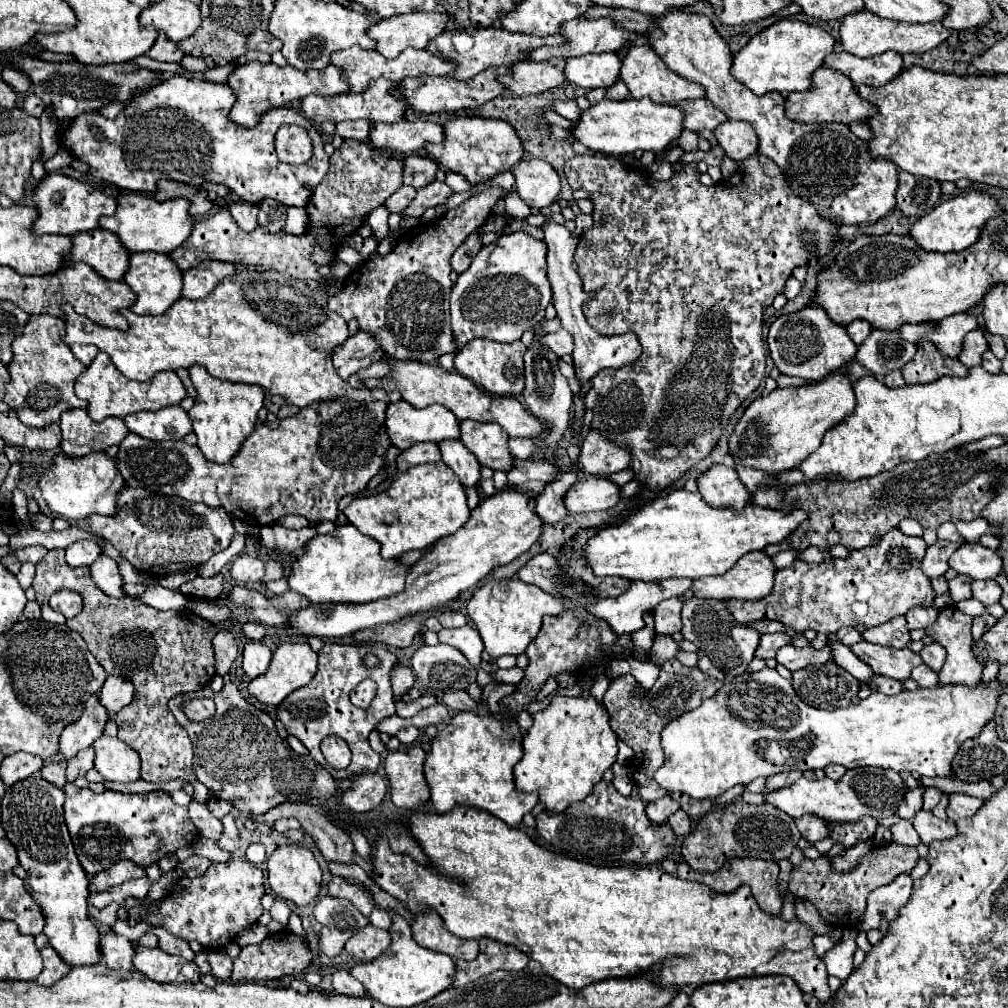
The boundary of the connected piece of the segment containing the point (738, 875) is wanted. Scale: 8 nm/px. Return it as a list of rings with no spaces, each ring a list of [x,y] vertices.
[[[732,859],[728,861],[720,871],[716,873],[696,873],[692,871],[686,863],[678,863],[678,871],[676,871],[676,877],[680,879],[688,879],[688,881],[696,881],[696,883],[702,883],[702,885],[708,885],[712,891],[718,891],[718,893],[732,893],[736,891],[738,887],[742,885],[748,885],[752,889],[752,895],[758,903],[758,907],[768,913],[768,915],[780,915],[782,911],[782,899],[780,899],[780,893],[778,893],[778,865],[774,861],[764,861],[764,859]]]

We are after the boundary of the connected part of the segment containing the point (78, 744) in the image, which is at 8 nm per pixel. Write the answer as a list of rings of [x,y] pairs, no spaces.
[[[90,695],[88,703],[84,705],[82,717],[68,725],[60,735],[60,751],[66,759],[74,757],[78,751],[88,749],[104,731],[104,725],[108,721],[108,711],[104,711],[104,705],[100,705],[100,695]]]

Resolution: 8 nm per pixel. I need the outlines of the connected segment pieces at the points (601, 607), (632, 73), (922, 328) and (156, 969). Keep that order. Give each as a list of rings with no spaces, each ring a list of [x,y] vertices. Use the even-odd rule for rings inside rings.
[[[658,579],[656,583],[640,583],[640,581],[636,581],[636,583],[630,583],[628,591],[622,593],[620,597],[602,599],[596,605],[588,605],[588,611],[592,611],[596,617],[608,621],[610,627],[620,635],[634,633],[634,631],[644,627],[642,615],[646,611],[652,611],[660,601],[664,601],[668,597],[682,597],[684,591],[688,591],[690,587],[692,587],[692,579]]]
[[[636,45],[632,47],[624,59],[622,59],[622,69],[620,69],[620,79],[626,83],[634,99],[650,97],[654,103],[666,103],[666,105],[676,105],[682,99],[698,99],[704,97],[704,87],[698,83],[692,83],[688,79],[678,77],[674,71],[666,67],[666,63],[652,51],[650,45]]]
[[[958,313],[954,317],[946,317],[938,321],[936,327],[924,323],[924,325],[904,325],[898,329],[898,333],[908,341],[932,341],[940,347],[942,355],[946,357],[958,357],[962,351],[962,339],[968,331],[978,327],[978,319],[974,313]]]
[[[136,945],[136,957],[132,963],[136,971],[144,973],[156,983],[184,983],[184,981],[196,983],[200,979],[200,971],[194,961],[188,961],[180,955],[164,953],[158,947],[146,949]]]

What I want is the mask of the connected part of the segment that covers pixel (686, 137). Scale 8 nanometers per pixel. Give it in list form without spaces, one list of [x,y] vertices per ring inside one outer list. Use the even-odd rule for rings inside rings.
[[[684,129],[684,135],[680,135],[678,145],[680,145],[680,147],[684,147],[686,151],[692,151],[692,149],[696,149],[696,147],[698,147],[698,135],[696,135],[694,131]]]

